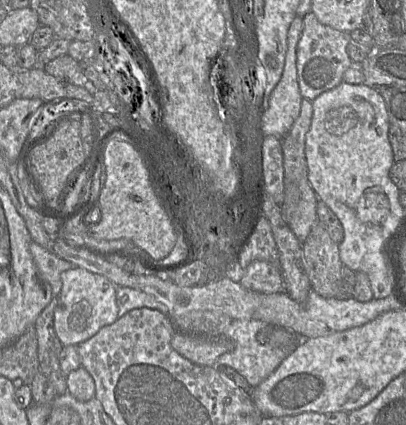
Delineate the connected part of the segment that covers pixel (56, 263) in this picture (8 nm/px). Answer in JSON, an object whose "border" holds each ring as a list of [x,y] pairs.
{"border":[[[33,241],[29,245],[29,251],[38,273],[51,286],[52,298],[58,297],[62,288],[62,272],[77,268],[77,266]]]}

